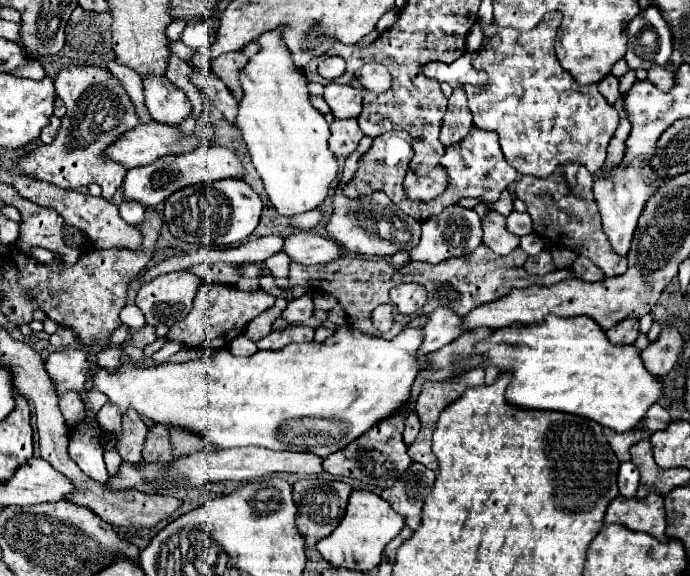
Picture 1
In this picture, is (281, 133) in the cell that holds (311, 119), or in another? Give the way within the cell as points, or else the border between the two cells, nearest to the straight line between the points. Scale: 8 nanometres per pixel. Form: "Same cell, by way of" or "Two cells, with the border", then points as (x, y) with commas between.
Same cell, by way of (302, 130)

